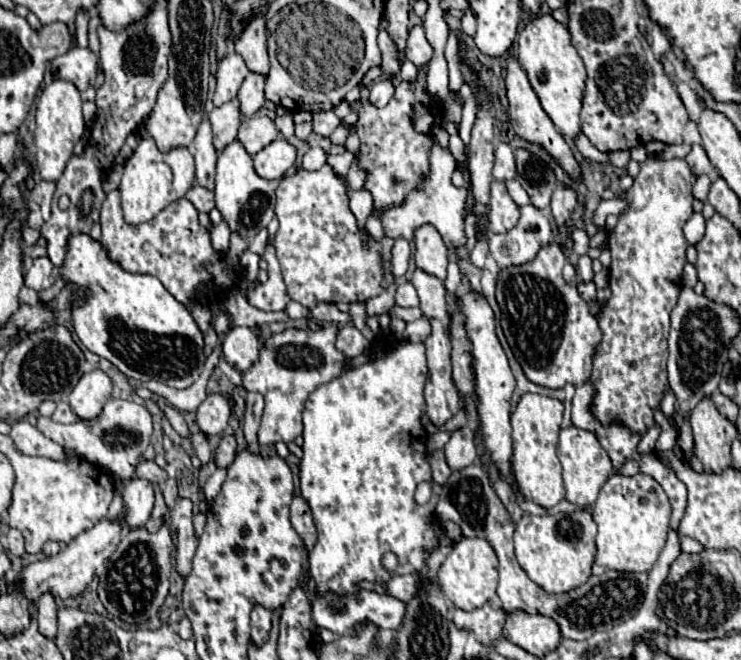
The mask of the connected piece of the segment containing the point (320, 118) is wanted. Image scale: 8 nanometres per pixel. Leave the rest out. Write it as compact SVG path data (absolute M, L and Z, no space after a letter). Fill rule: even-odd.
M320 111L314 113L314 133L322 137L330 137L332 131L340 125L340 119L334 115L334 111Z

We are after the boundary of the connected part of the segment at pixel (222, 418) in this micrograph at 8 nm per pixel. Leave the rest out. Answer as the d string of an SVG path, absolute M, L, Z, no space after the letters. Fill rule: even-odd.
M210 393L196 411L196 421L204 435L220 435L228 425L228 417L230 403L220 393Z

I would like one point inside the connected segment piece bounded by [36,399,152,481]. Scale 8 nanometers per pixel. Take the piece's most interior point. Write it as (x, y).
(115, 439)

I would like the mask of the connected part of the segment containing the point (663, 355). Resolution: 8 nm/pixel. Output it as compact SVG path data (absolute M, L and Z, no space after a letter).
M648 157L642 163L642 169L638 173L638 177L634 179L634 185L628 191L622 191L618 197L622 197L628 203L628 209L622 211L618 215L618 225L610 231L608 235L608 249L612 251L612 265L610 265L610 289L612 289L612 297L608 299L608 303L604 305L604 309L600 311L600 329L602 329L602 343L598 345L596 357L594 357L594 369L590 375L590 381L596 387L596 397L594 397L594 417L602 419L602 423L608 423L610 419L622 419L622 423L626 423L626 427L630 427L632 431L642 431L646 433L648 427L656 425L654 417L652 417L652 409L656 405L660 405L662 393L668 389L668 375L666 375L666 359L668 359L668 343L666 343L666 335L670 329L670 311L678 299L678 291L680 291L680 281L682 281L682 267L686 263L686 237L684 237L684 223L692 217L692 171L688 167L688 163L684 159L660 159L660 157Z

